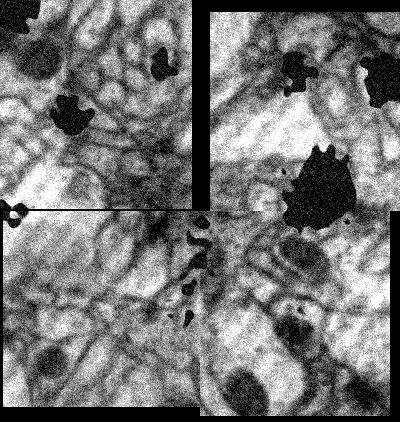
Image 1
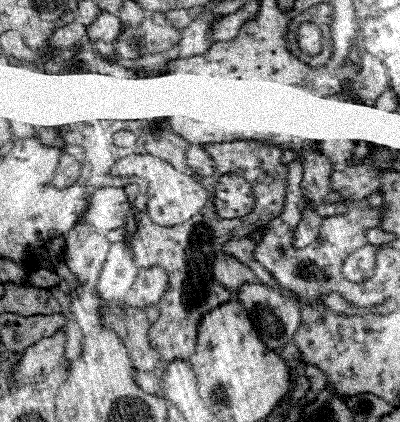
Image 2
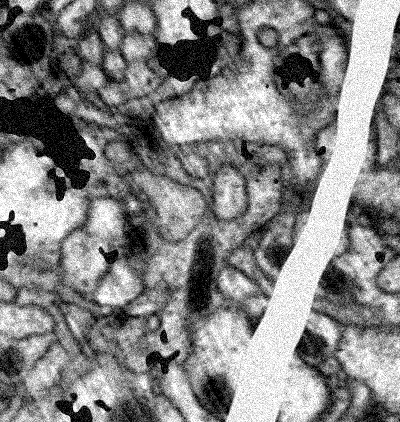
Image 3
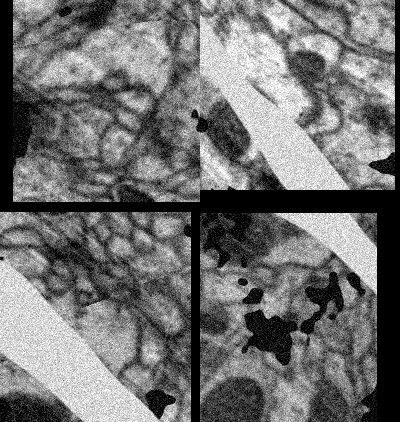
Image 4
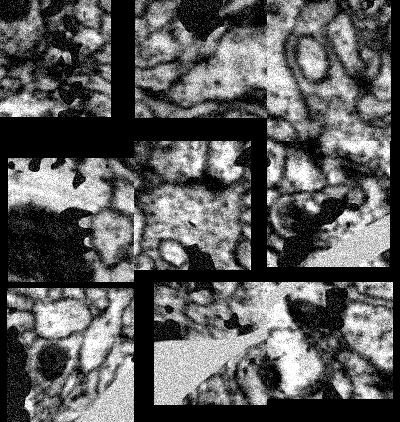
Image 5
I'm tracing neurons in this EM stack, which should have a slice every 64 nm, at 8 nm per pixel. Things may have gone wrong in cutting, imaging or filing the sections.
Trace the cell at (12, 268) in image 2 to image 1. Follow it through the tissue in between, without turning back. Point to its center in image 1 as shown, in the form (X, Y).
(37, 296)

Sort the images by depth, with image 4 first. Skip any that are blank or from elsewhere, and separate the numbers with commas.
4, 5, 1, 3, 2

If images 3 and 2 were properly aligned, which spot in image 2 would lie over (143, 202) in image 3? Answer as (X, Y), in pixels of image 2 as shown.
(142, 185)

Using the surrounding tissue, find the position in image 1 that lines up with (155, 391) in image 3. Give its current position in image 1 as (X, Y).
(199, 385)

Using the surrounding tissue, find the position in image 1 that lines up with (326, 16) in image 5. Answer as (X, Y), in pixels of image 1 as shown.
(355, 61)

